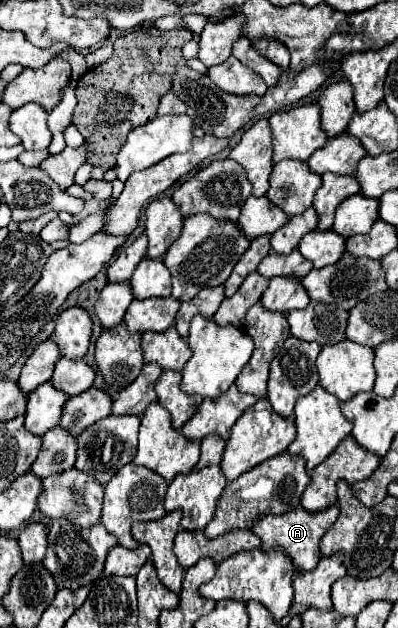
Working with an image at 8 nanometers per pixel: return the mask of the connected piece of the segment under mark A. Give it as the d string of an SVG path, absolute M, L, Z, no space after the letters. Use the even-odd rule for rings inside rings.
M331 505L331 507L327 507L325 511L319 511L319 513L309 513L303 507L297 507L295 511L289 511L285 515L265 515L265 517L261 517L255 523L253 533L257 537L261 537L261 541L263 541L261 549L265 553L279 547L293 561L293 567L297 571L309 571L317 565L317 561L321 557L319 555L319 541L331 529L331 525L337 521L337 515L339 515L337 505Z

